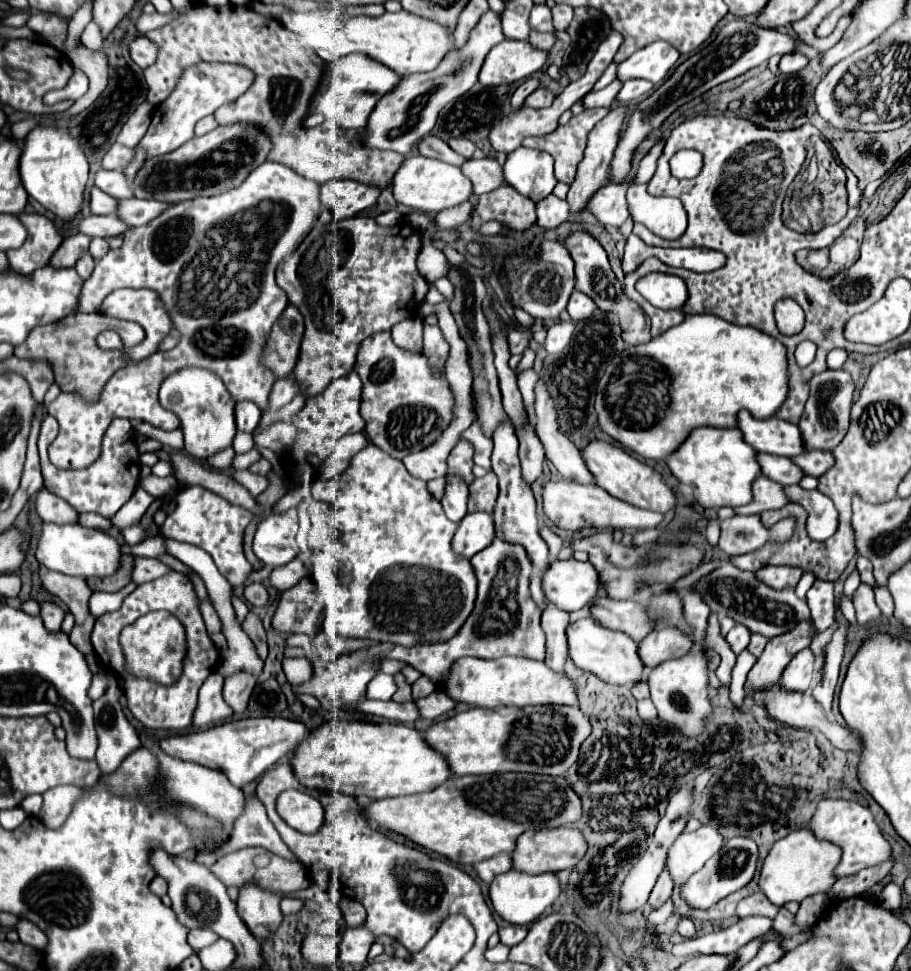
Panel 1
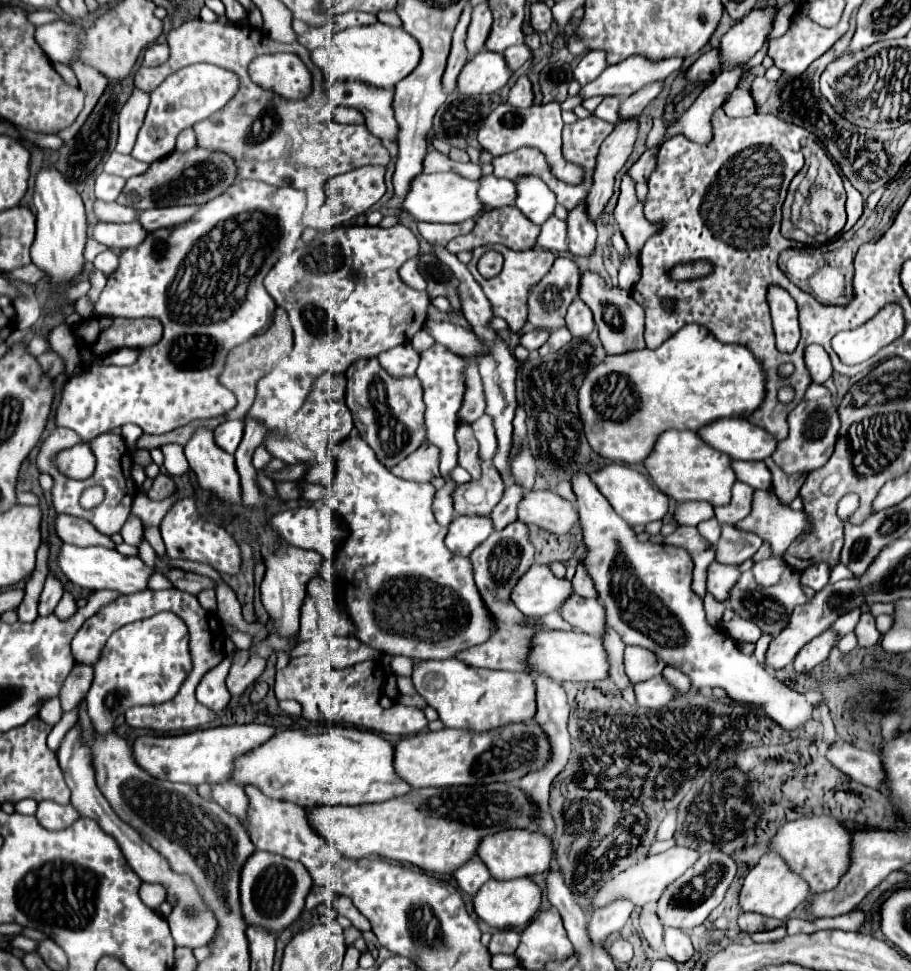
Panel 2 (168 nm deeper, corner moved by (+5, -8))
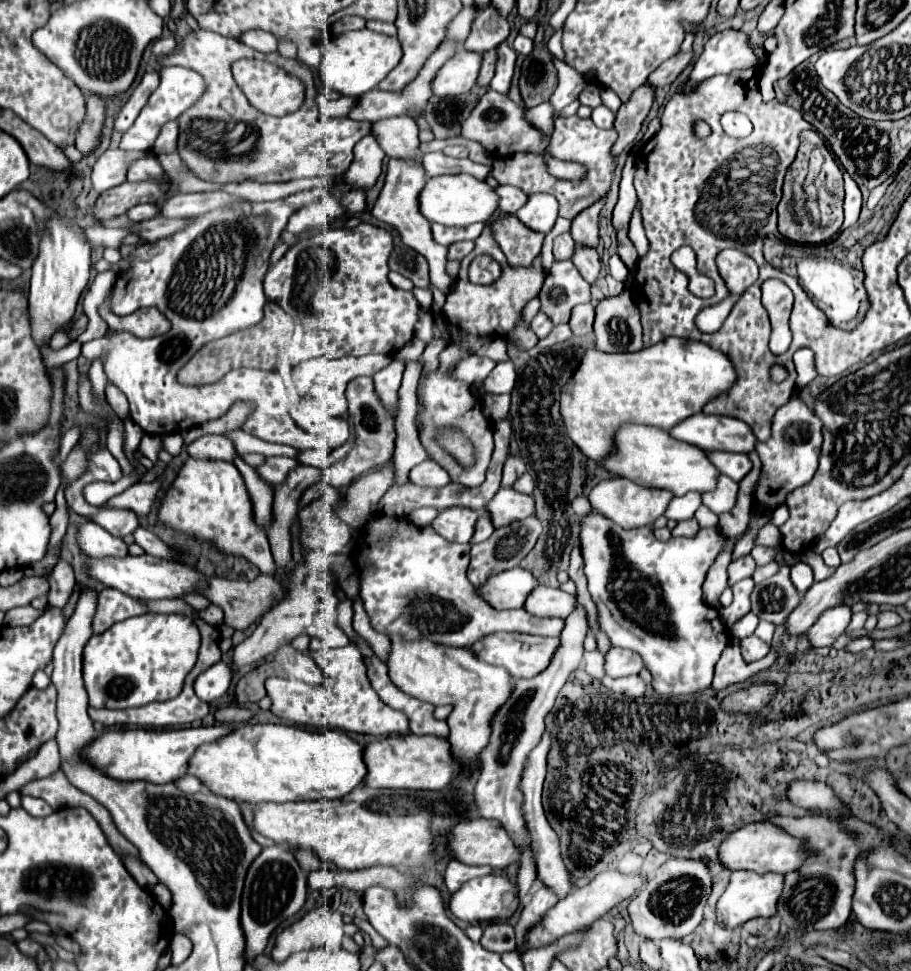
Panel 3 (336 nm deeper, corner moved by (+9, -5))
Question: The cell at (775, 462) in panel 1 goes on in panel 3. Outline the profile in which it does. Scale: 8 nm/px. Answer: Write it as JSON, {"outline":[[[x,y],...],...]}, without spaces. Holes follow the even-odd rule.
{"outline":[[[708,452],[710,462],[726,476],[730,476],[732,480],[740,482],[750,470],[752,470],[752,462],[746,454],[734,454],[734,452]]]}

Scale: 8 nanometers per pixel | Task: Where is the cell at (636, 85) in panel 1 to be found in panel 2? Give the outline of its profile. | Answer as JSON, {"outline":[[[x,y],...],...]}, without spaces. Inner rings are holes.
{"outline":[[[604,97],[604,101],[596,107],[594,115],[608,123],[616,123],[618,121],[618,105],[620,105],[618,97]]]}

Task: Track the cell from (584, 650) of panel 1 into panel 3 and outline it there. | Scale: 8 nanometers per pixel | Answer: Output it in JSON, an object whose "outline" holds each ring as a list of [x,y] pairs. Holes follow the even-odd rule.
{"outline":[[[498,632],[498,634],[490,634],[490,638],[482,638],[482,642],[476,642],[474,654],[488,664],[506,668],[514,678],[534,678],[536,674],[544,672],[550,666],[552,656],[556,654],[558,648],[560,648],[560,638]]]}

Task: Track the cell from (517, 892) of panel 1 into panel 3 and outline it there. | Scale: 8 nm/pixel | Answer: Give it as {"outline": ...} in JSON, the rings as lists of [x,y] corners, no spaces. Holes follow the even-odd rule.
{"outline":[[[488,874],[488,876],[474,878],[474,880],[466,882],[466,886],[462,886],[458,892],[454,892],[452,898],[450,898],[448,908],[456,918],[474,924],[474,922],[508,920],[518,910],[518,904],[520,904],[518,886],[514,882],[510,882],[506,876],[502,876],[502,874]]]}

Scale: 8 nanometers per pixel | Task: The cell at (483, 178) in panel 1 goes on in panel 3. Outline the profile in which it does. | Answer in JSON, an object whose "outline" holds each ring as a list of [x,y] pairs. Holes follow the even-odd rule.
{"outline":[[[496,186],[494,192],[498,194],[500,202],[498,202],[498,210],[502,214],[514,214],[524,202],[526,202],[526,194],[522,190],[518,190],[516,186]]]}

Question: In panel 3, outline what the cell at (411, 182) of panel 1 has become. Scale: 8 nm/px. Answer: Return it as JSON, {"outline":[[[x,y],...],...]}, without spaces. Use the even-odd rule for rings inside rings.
{"outline":[[[450,174],[428,178],[426,186],[420,192],[418,206],[424,218],[444,226],[468,226],[472,222],[486,224],[498,208],[498,196],[486,182],[470,178],[470,174]]]}

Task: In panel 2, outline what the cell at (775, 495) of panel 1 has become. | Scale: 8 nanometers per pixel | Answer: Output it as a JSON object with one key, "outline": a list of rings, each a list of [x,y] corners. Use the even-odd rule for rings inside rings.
{"outline":[[[736,481],[732,487],[732,501],[730,505],[724,507],[714,507],[714,515],[718,519],[720,525],[724,523],[736,523],[740,519],[744,519],[750,513],[750,505],[752,505],[752,493],[754,489],[750,489],[750,485]]]}

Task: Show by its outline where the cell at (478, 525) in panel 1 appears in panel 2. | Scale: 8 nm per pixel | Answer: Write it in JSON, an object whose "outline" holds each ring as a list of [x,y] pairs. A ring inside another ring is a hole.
{"outline":[[[460,515],[454,517],[448,527],[446,545],[458,555],[470,555],[490,533],[492,533],[490,517]]]}

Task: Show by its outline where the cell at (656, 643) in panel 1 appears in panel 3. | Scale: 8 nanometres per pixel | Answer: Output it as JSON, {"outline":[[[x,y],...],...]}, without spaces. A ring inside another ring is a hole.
{"outline":[[[612,648],[606,654],[606,674],[612,678],[624,678],[624,676],[640,674],[642,670],[644,670],[644,660],[632,650]]]}

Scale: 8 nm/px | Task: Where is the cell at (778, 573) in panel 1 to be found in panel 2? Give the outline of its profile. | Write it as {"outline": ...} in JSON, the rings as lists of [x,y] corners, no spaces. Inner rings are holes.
{"outline":[[[768,557],[768,559],[758,561],[752,567],[752,573],[754,573],[754,579],[758,581],[758,585],[774,585],[774,583],[778,583],[784,569],[786,569],[786,565],[780,559]]]}

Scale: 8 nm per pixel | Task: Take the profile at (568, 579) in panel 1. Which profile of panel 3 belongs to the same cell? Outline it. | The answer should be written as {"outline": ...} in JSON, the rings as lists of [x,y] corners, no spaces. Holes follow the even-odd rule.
{"outline":[[[518,566],[504,570],[496,576],[490,576],[490,582],[486,582],[486,586],[482,586],[480,590],[488,602],[494,602],[498,610],[504,610],[504,608],[524,608],[526,598],[536,586],[538,580],[534,578],[534,574]]]}

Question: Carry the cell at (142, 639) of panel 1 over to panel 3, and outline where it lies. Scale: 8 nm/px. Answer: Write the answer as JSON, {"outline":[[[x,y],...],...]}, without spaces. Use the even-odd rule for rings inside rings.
{"outline":[[[144,614],[134,616],[122,622],[116,622],[104,634],[92,636],[84,650],[84,686],[90,698],[92,708],[104,706],[142,706],[150,702],[176,698],[182,690],[186,674],[196,664],[196,654],[200,648],[198,628],[192,624],[192,618],[184,614]]]}

